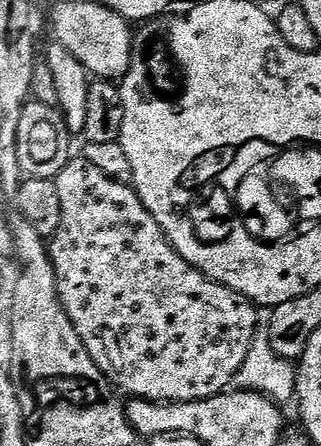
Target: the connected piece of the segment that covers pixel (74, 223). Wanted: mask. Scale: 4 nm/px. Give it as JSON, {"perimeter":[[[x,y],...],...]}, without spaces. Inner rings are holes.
{"perimeter":[[[83,155],[73,156],[54,180],[61,200],[61,225],[51,238],[50,252],[52,266],[56,268],[58,295],[66,315],[74,323],[86,351],[92,356],[96,366],[121,394],[129,393],[129,398],[141,401],[201,401],[225,392],[235,382],[242,363],[246,363],[246,355],[250,355],[252,341],[258,336],[256,324],[259,323],[260,317],[256,314],[259,313],[257,306],[242,294],[235,293],[233,289],[228,289],[217,281],[211,281],[205,273],[179,257],[162,227],[154,219],[154,215],[150,215],[150,211],[131,184],[102,175],[102,171],[98,171],[98,167],[94,167],[94,163],[87,161]]]}

